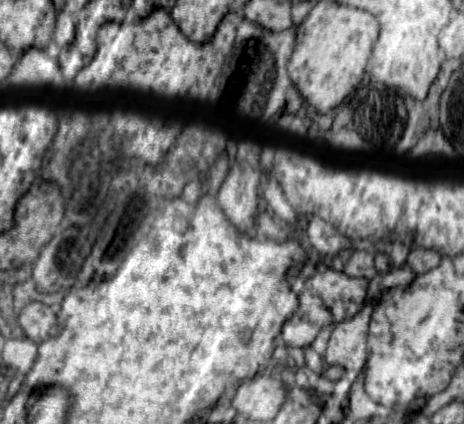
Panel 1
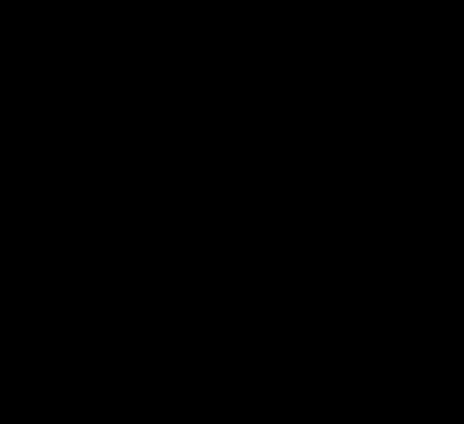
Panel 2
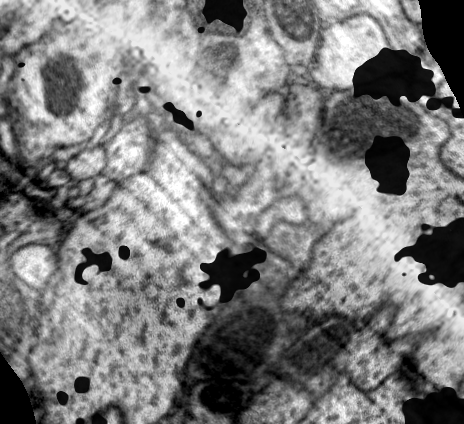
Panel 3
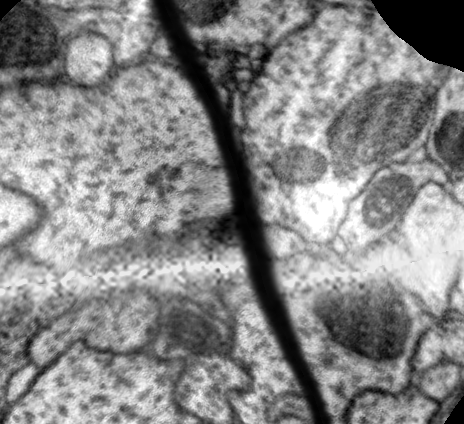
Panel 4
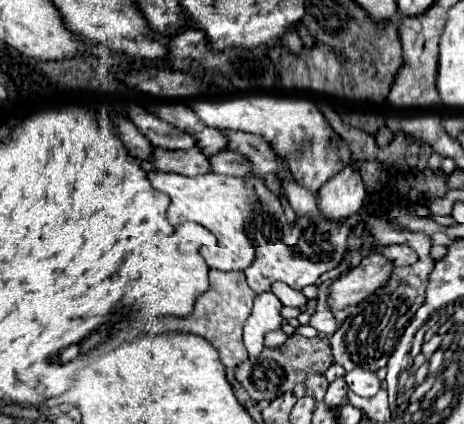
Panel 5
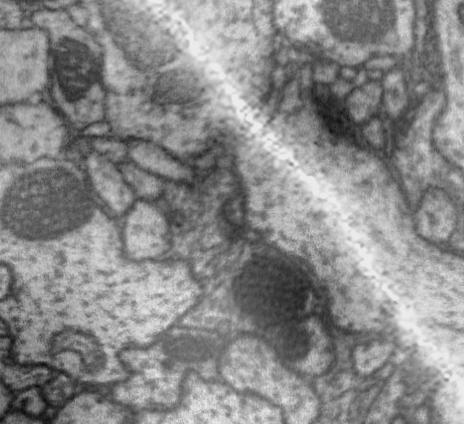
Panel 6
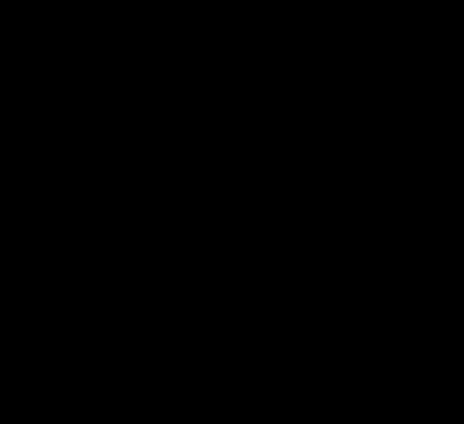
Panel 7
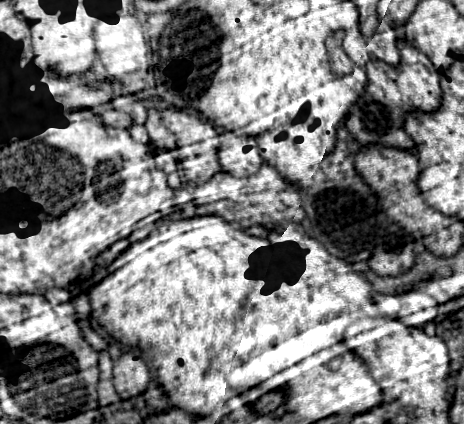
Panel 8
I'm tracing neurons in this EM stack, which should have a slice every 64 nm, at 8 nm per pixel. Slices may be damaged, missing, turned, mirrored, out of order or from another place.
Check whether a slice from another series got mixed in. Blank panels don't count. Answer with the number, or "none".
5

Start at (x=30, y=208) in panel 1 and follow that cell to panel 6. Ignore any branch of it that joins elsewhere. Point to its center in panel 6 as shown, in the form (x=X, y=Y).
(x=247, y=366)

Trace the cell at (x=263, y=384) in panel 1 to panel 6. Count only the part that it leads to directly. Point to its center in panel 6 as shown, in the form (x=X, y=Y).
(x=436, y=217)

